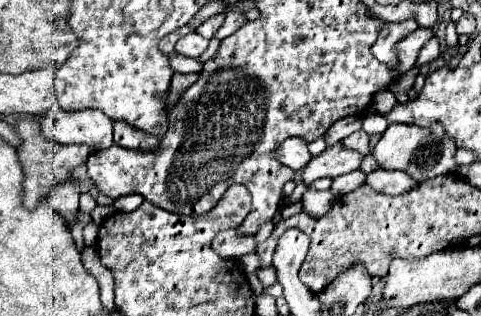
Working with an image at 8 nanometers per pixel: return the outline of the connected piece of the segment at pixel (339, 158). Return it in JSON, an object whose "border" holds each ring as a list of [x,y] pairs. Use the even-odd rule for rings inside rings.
{"border":[[[335,144],[331,148],[327,148],[323,154],[319,154],[317,158],[313,158],[305,170],[303,170],[303,182],[309,186],[313,180],[329,176],[329,178],[337,178],[341,174],[353,172],[361,166],[363,162],[363,154],[355,154],[353,150],[343,148],[341,144]]]}

